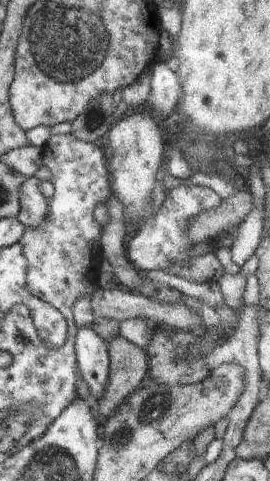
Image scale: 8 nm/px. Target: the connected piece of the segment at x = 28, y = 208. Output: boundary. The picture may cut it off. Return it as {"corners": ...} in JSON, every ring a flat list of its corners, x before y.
{"corners":[[35,176,26,177,19,185,21,208,16,218,25,228,38,227,47,213,48,200,40,193,39,180]]}

